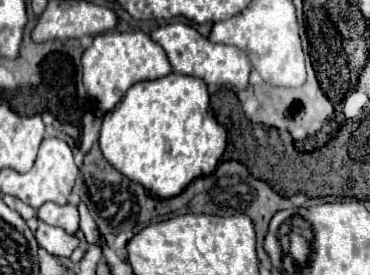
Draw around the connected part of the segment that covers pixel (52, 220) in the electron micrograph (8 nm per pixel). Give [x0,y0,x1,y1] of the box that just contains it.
[38,203,78,235]

